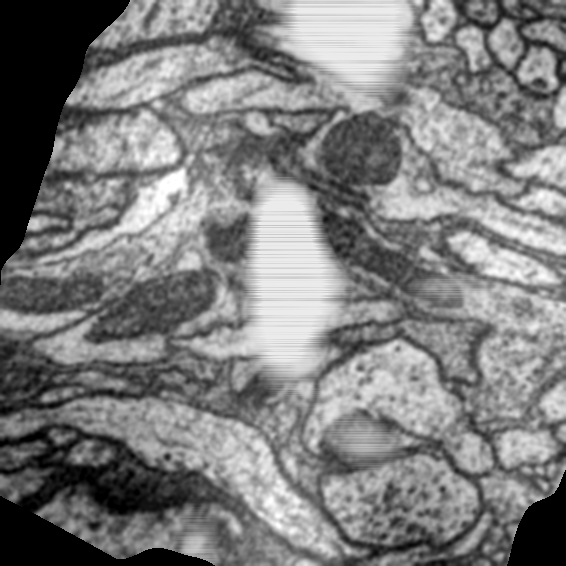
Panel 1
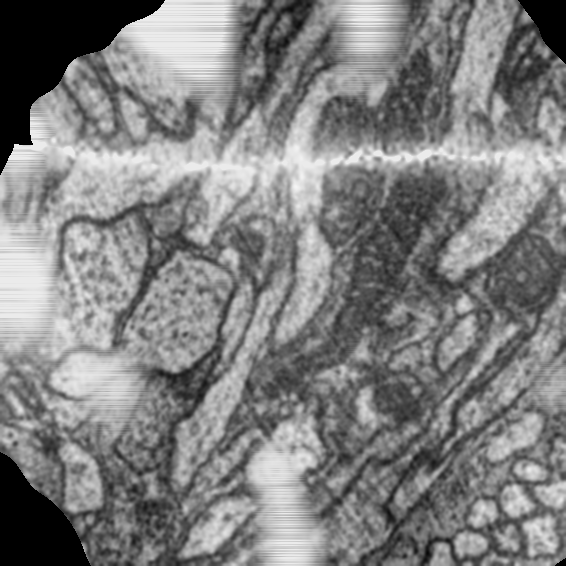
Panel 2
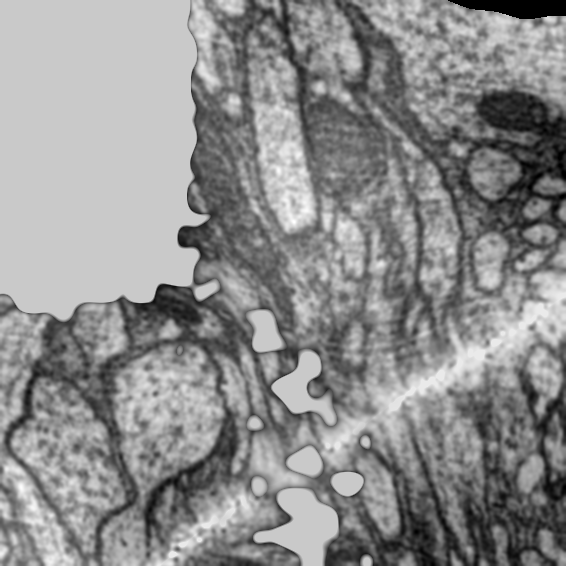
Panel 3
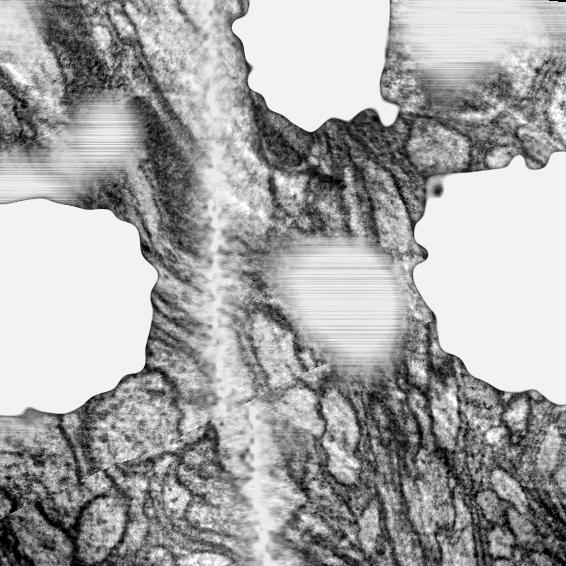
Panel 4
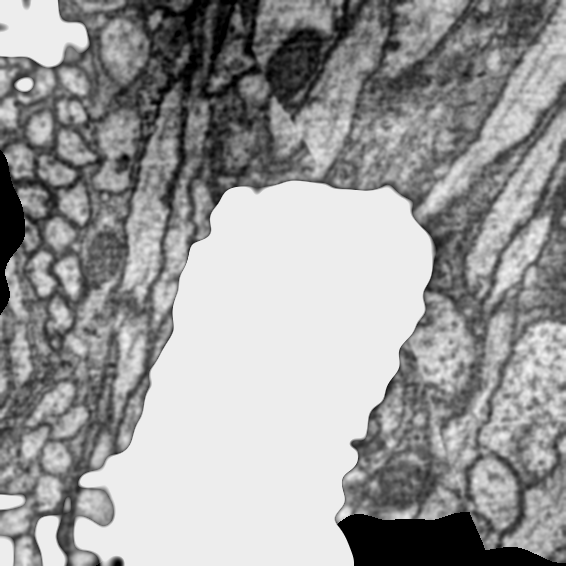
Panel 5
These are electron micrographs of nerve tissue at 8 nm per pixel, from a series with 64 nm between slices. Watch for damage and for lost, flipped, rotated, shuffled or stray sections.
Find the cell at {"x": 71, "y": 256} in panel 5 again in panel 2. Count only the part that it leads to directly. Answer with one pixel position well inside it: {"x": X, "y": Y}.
{"x": 441, "y": 564}

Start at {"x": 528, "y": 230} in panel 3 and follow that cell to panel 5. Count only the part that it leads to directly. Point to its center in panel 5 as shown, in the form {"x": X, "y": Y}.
{"x": 69, "y": 112}

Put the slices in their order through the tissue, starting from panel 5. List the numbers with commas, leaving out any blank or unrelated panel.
5, 4, 3, 2, 1

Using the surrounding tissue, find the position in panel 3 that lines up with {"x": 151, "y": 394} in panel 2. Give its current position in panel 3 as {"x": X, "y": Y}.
{"x": 195, "y": 498}

